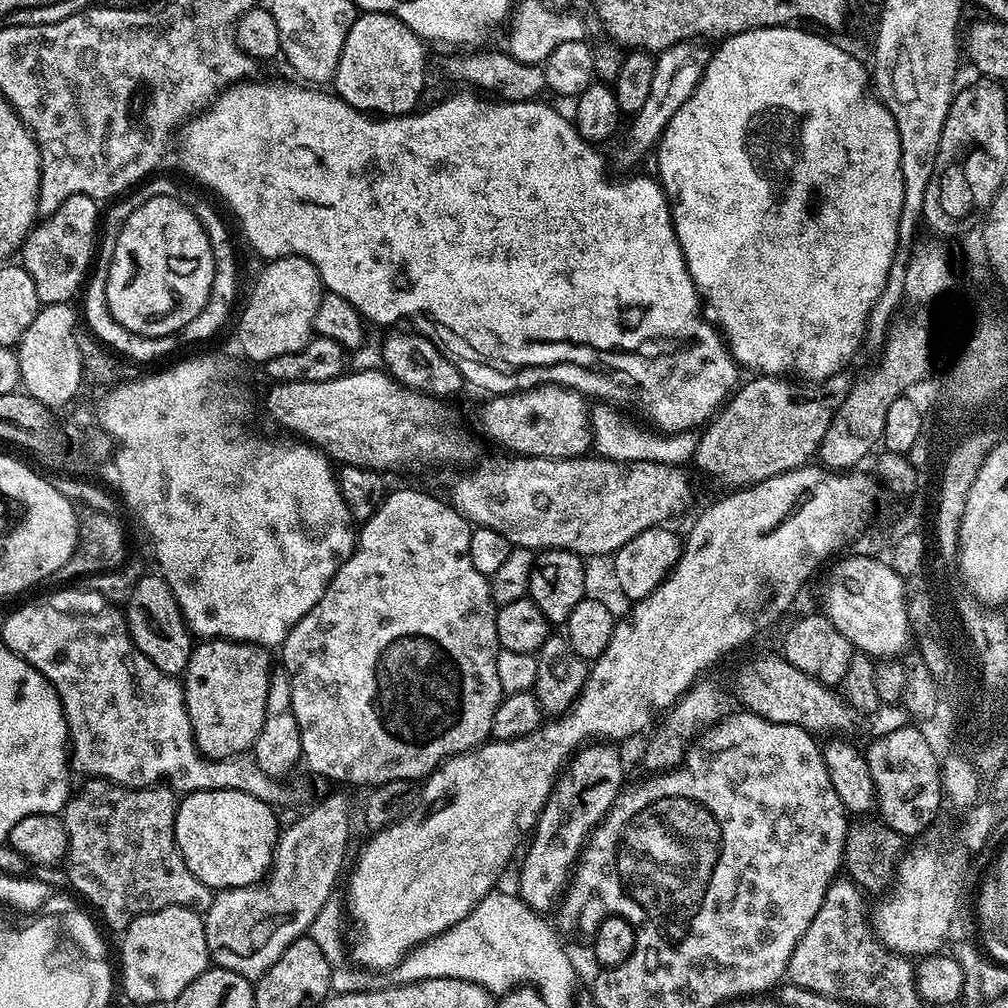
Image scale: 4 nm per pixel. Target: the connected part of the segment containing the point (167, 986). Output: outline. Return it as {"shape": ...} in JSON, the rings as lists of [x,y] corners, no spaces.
{"shape":[[[181,904],[134,918],[119,940],[118,980],[124,983],[125,994],[136,1004],[171,1005],[194,978],[210,967],[203,915]]]}

